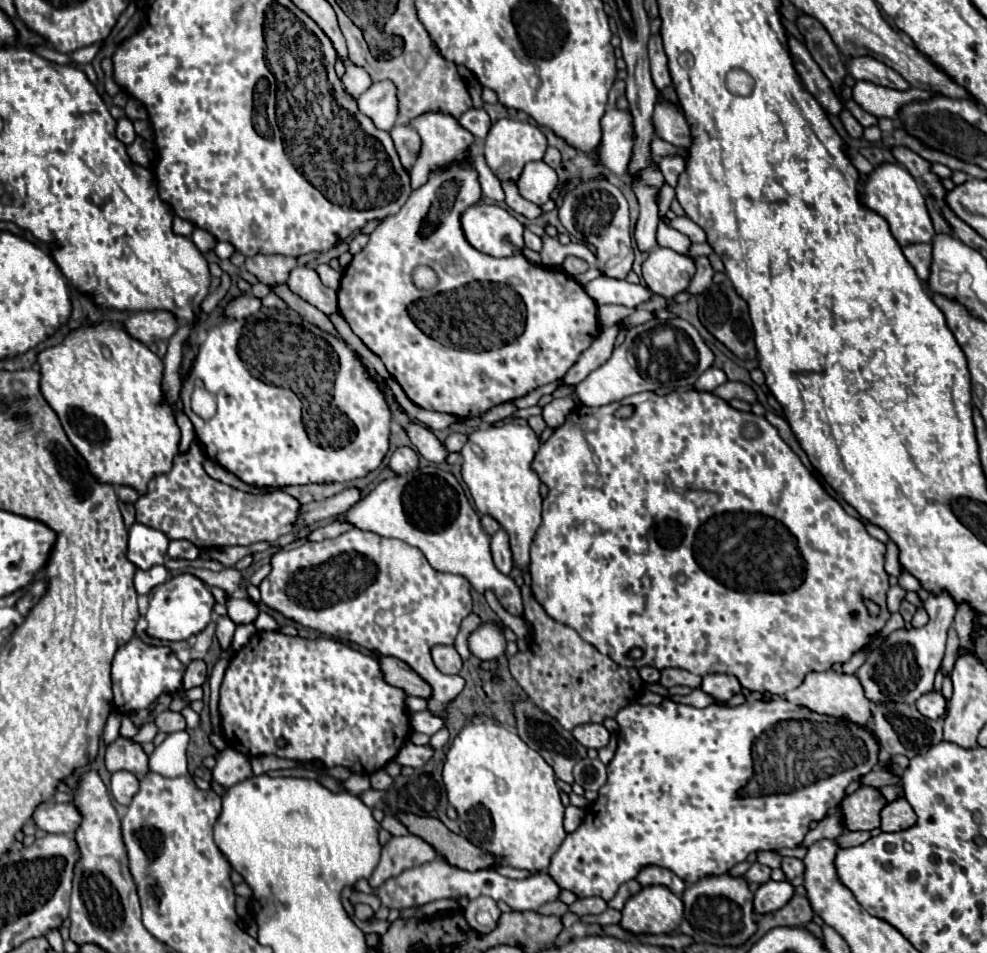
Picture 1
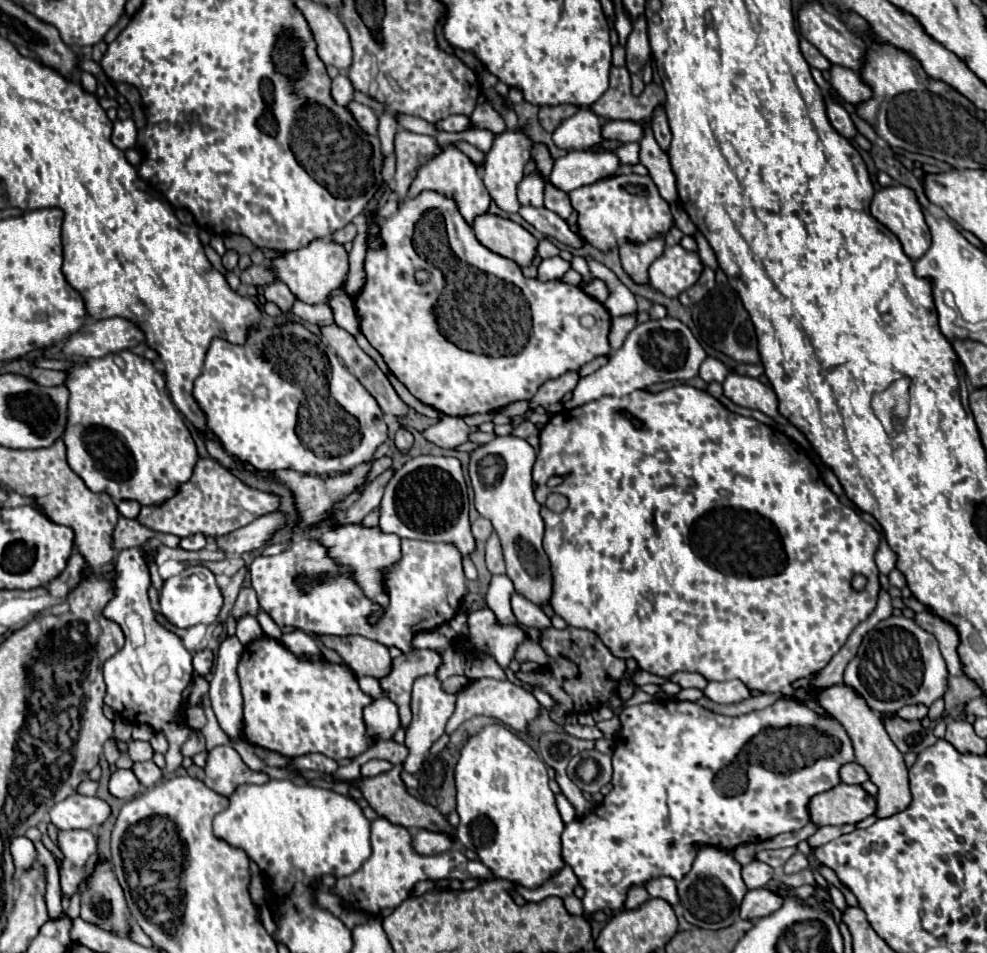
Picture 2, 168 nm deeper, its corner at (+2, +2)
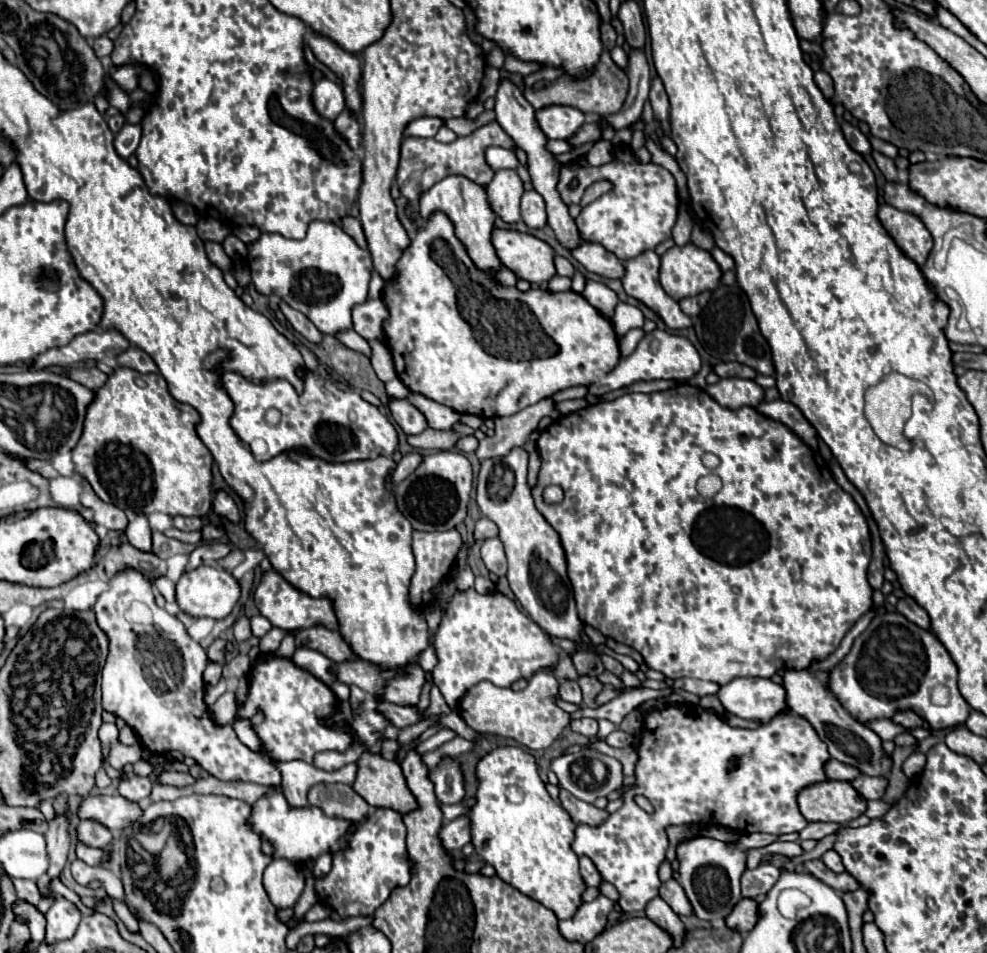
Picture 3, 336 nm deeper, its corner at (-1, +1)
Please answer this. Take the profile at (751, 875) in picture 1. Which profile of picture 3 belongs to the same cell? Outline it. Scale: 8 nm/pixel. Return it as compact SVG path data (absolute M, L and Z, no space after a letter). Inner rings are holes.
M761 863L755 869L747 869L741 877L741 893L743 897L757 897L765 895L781 877L781 869L773 863Z

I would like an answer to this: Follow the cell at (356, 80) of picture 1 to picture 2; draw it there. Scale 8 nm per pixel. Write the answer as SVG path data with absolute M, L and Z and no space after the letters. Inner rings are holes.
M338 74L334 80L332 80L332 90L330 90L332 98L336 104L340 106L346 106L352 98L354 98L354 86L352 82L348 80L346 74Z

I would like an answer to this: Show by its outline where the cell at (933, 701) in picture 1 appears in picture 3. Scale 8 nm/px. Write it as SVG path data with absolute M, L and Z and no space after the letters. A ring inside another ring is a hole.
M899 711L899 713L893 715L893 721L899 723L899 725L903 725L903 727L907 727L907 729L923 725L923 719L917 713L913 713L913 711Z

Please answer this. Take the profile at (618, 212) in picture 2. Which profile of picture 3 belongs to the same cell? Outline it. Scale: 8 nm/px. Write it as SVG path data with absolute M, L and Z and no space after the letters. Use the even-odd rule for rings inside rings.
M619 145L615 147L615 161L607 165L563 165L557 189L567 205L581 203L585 189L599 179L609 179L615 187L581 209L575 223L583 239L603 245L609 253L617 255L619 261L625 261L647 249L655 249L661 241L671 237L671 229L677 221L677 185L675 177L667 169L653 163L637 163L633 151ZM573 179L577 179L577 187L571 187Z

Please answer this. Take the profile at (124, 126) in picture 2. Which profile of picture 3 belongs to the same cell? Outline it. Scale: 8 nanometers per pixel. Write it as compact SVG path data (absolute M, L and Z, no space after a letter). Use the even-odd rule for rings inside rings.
M125 123L121 127L121 131L115 135L115 149L117 149L119 157L127 159L131 153L135 153L139 139L141 139L141 127Z

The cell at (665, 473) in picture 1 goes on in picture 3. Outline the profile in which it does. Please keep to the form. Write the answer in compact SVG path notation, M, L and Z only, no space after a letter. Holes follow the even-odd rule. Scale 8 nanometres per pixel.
M689 385L649 395L625 393L611 403L597 403L555 419L545 431L541 431L537 449L543 463L539 481L533 489L533 499L539 513L559 533L579 619L601 631L605 637L609 635L611 639L633 647L643 655L649 669L661 671L669 679L695 677L725 685L735 677L771 679L781 669L809 669L813 663L827 659L839 647L841 639L853 627L853 623L873 605L873 589L867 581L867 567L871 563L871 533L865 515L853 497L835 483L819 453L805 447L791 429L773 419L767 419L753 407L741 407L735 411L721 407L703 389ZM705 453L717 455L721 461L719 467L707 469L701 463ZM705 473L715 473L723 481L723 489L711 499L701 497L695 489L697 479ZM547 485L559 485L563 489L565 497L561 503L549 505L543 501L543 489Z

